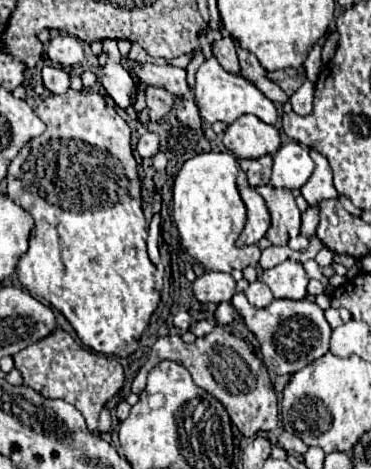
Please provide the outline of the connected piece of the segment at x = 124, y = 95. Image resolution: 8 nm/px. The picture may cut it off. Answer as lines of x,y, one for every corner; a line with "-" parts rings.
106,39
102,41
102,49
108,54
108,64
102,68
102,86
112,96
118,108
126,110
136,100
136,84
128,70
120,64
120,50
117,40

